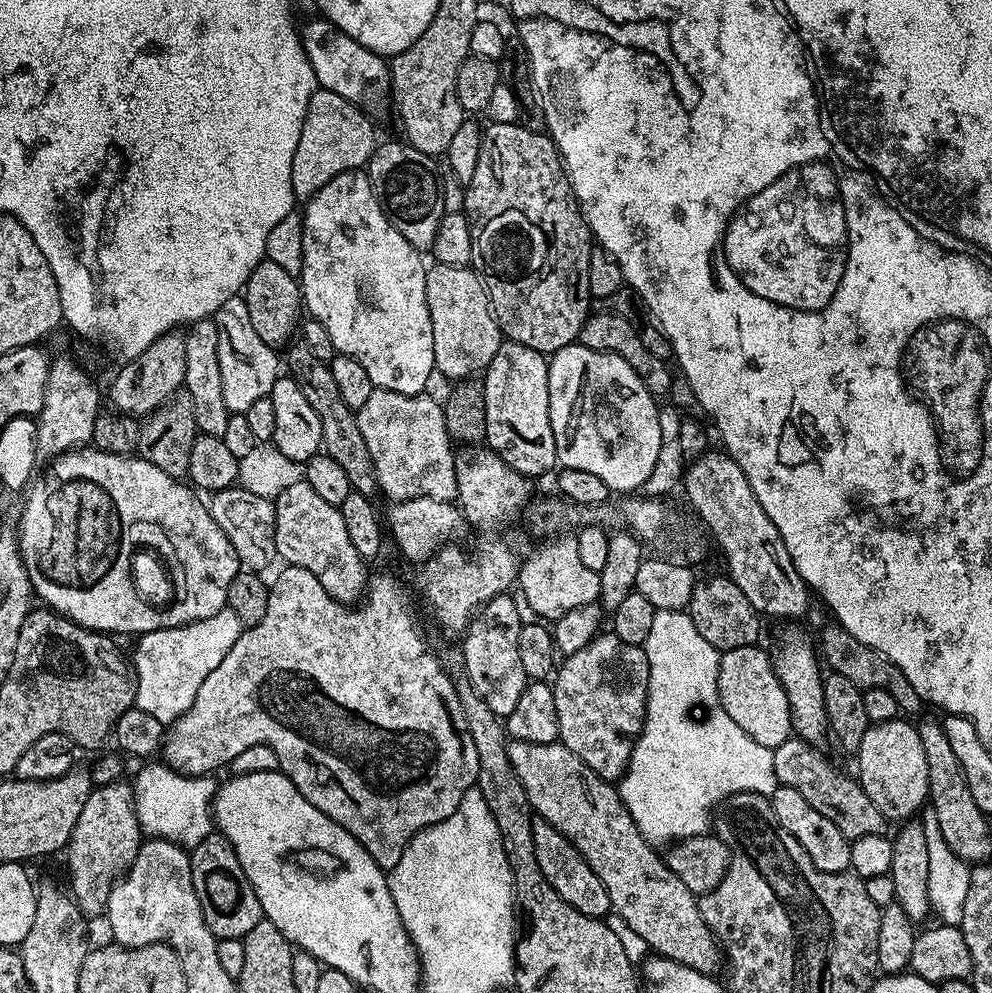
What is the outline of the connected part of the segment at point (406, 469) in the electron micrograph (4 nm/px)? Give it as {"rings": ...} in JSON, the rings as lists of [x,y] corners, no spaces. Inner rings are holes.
{"rings":[[[373,388],[370,399],[355,409],[358,430],[362,430],[366,450],[370,450],[379,491],[385,492],[392,502],[414,498],[449,502],[457,499],[454,441],[448,435],[441,401],[428,395],[411,396]]]}

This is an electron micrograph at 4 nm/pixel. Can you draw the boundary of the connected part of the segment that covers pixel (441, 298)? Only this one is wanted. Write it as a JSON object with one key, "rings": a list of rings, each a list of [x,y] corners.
{"rings":[[[433,263],[426,271],[426,306],[430,310],[430,322],[434,330],[435,371],[449,376],[449,381],[463,380],[471,375],[480,374],[498,354],[502,343],[500,324],[496,313],[488,302],[488,290],[481,273],[475,267],[446,266]]]}

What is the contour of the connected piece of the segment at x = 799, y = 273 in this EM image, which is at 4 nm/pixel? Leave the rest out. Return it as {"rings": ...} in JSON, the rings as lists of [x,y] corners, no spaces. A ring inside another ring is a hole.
{"rings":[[[828,162],[797,163],[795,168],[782,174],[766,190],[751,196],[748,203],[731,217],[722,247],[728,265],[753,296],[766,298],[793,312],[819,312],[831,302],[832,295],[842,282],[848,261],[848,227],[844,203],[840,201],[837,169]]]}

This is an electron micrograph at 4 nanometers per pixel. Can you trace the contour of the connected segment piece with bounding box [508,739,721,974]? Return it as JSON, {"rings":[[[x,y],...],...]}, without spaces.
{"rings":[[[509,739],[508,753],[526,790],[526,798],[533,813],[550,822],[550,826],[561,832],[576,847],[578,854],[586,858],[590,870],[594,870],[602,886],[606,886],[606,894],[612,903],[611,911],[617,912],[624,919],[623,927],[638,934],[653,953],[682,962],[699,972],[715,973],[716,963],[720,960],[721,945],[702,918],[697,897],[672,873],[661,853],[659,856],[652,849],[655,847],[645,840],[638,826],[630,818],[619,791],[609,781],[594,774],[594,770],[583,764],[565,744],[535,744]]]}

